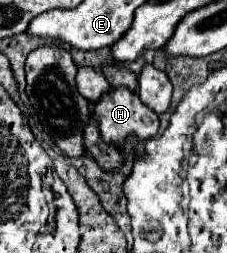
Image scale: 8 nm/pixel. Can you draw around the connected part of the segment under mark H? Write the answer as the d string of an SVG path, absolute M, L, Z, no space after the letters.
M110 89L102 101L94 105L102 139L106 143L120 143L136 133L138 139L148 139L158 133L158 115L150 111L130 89Z

